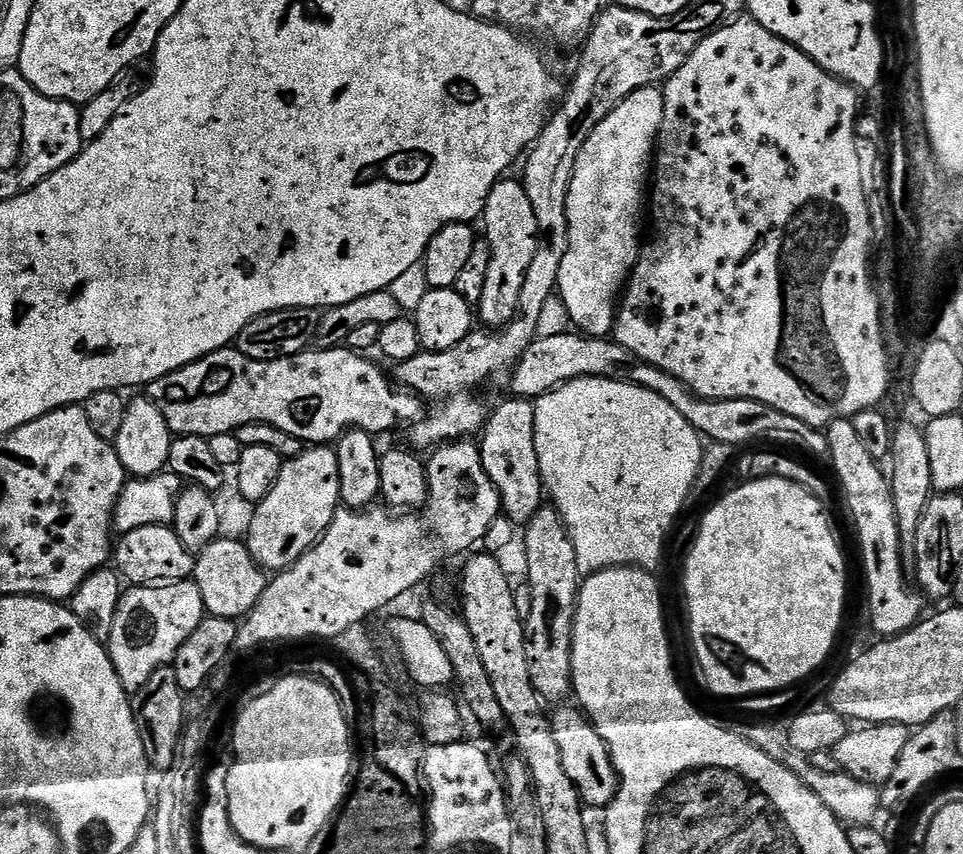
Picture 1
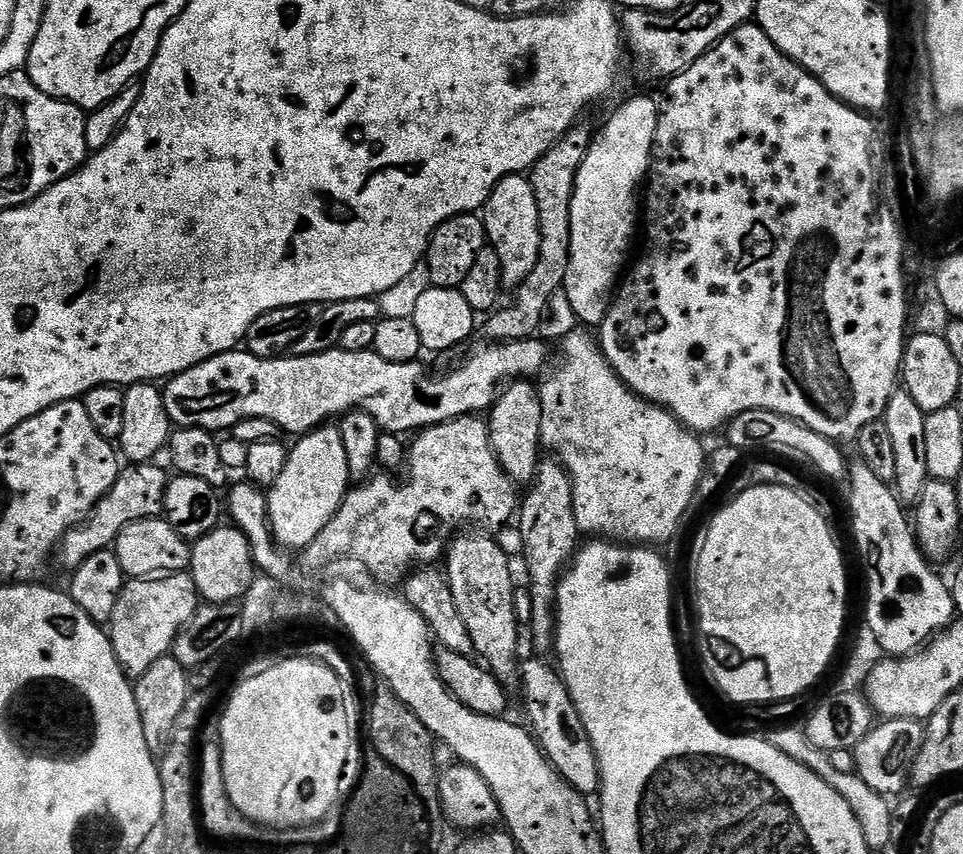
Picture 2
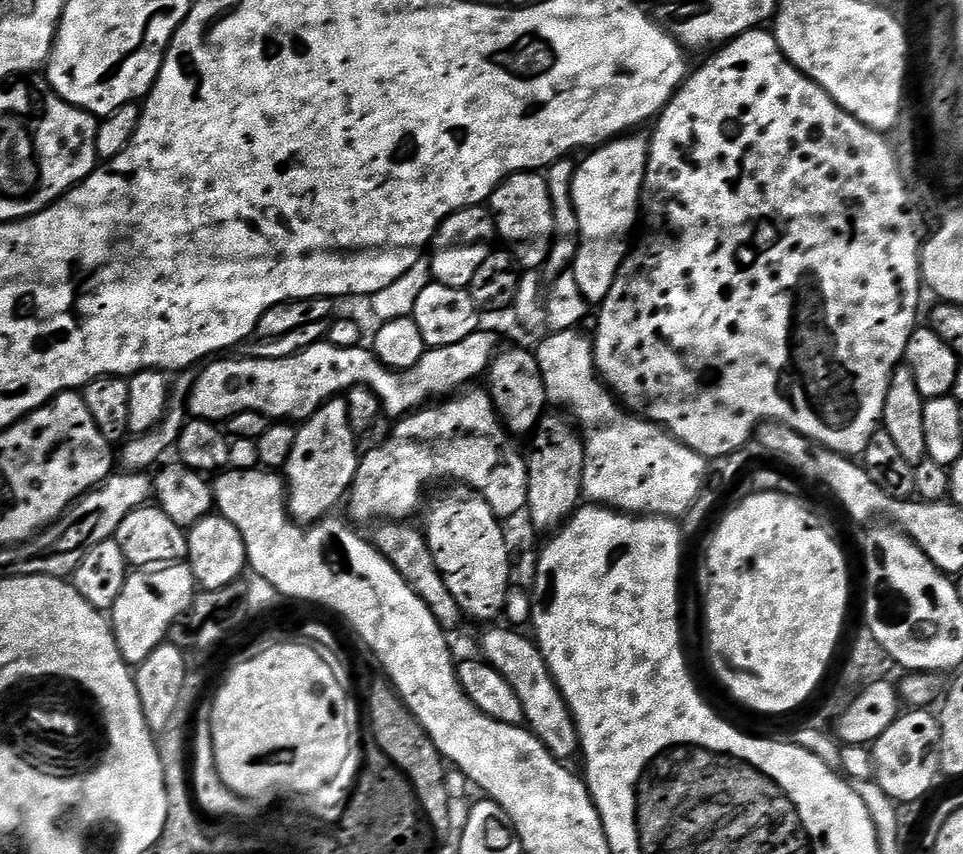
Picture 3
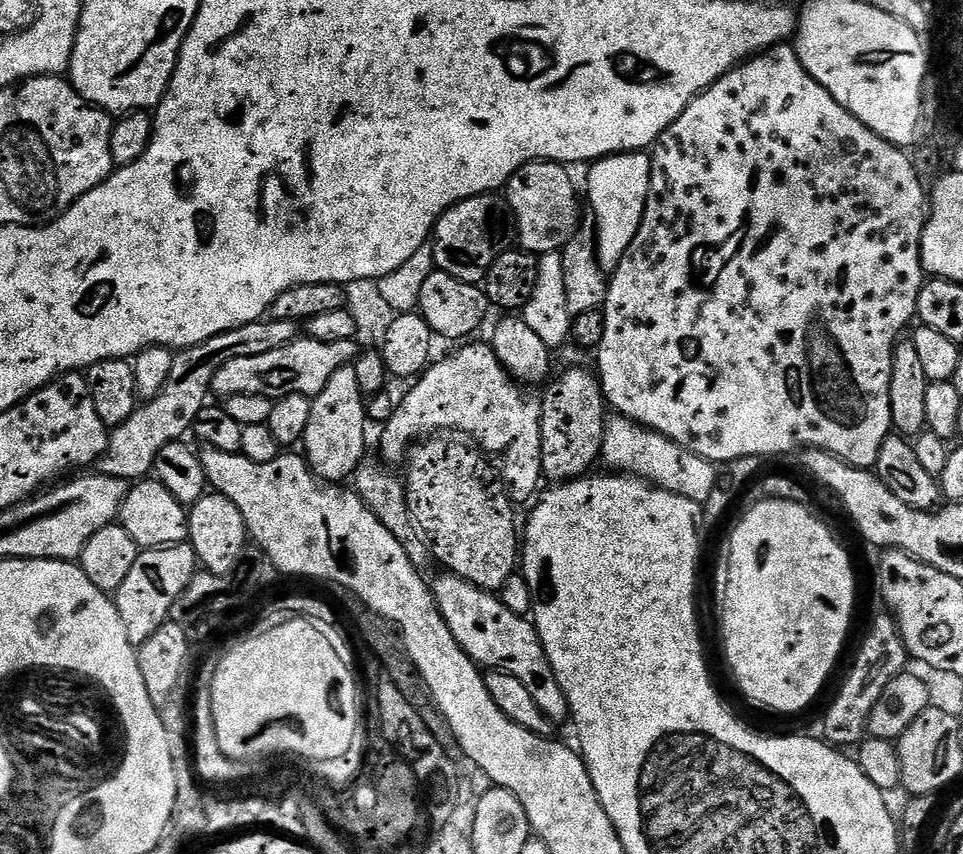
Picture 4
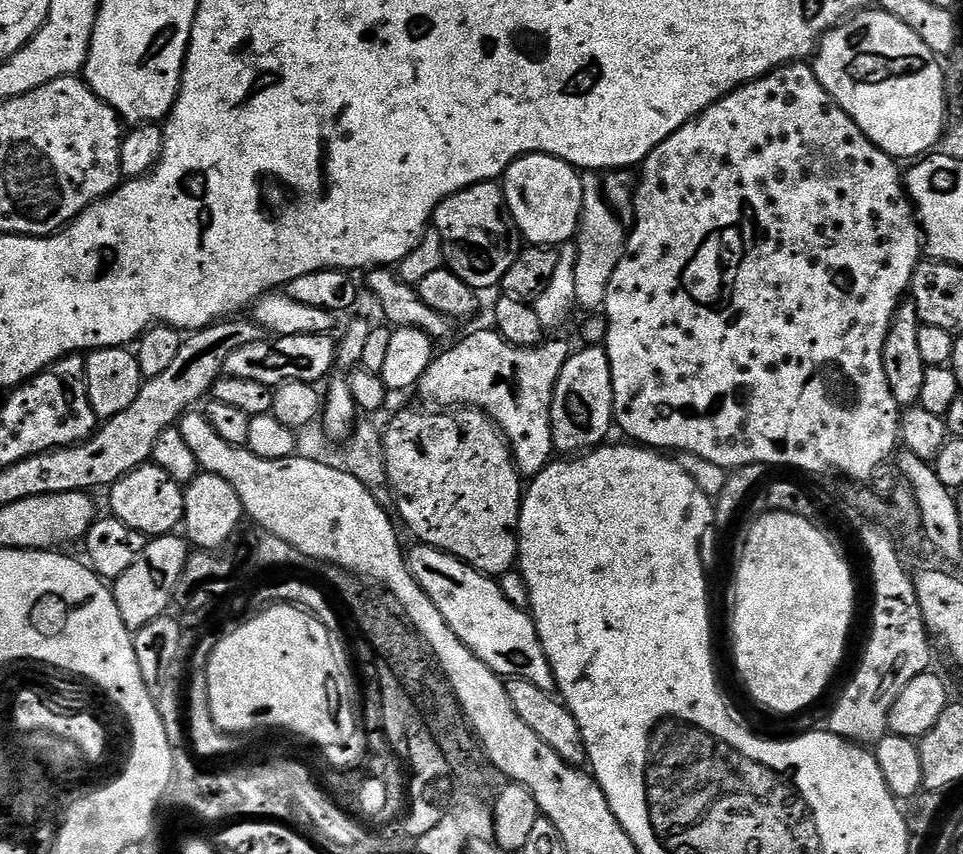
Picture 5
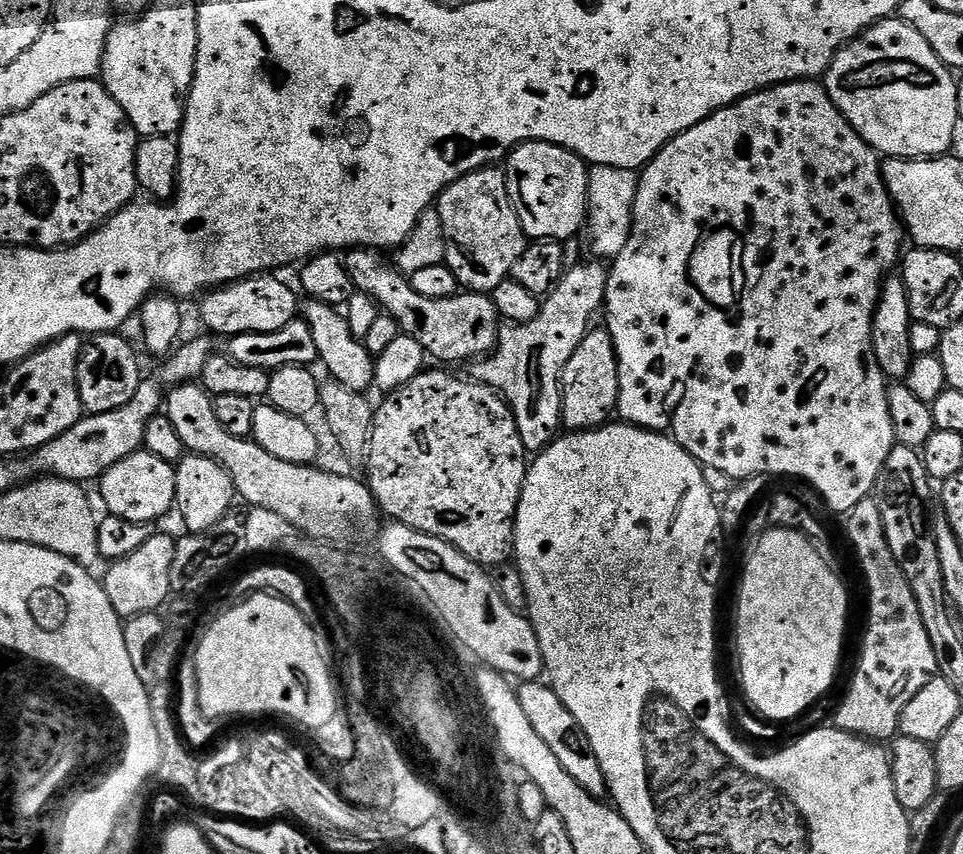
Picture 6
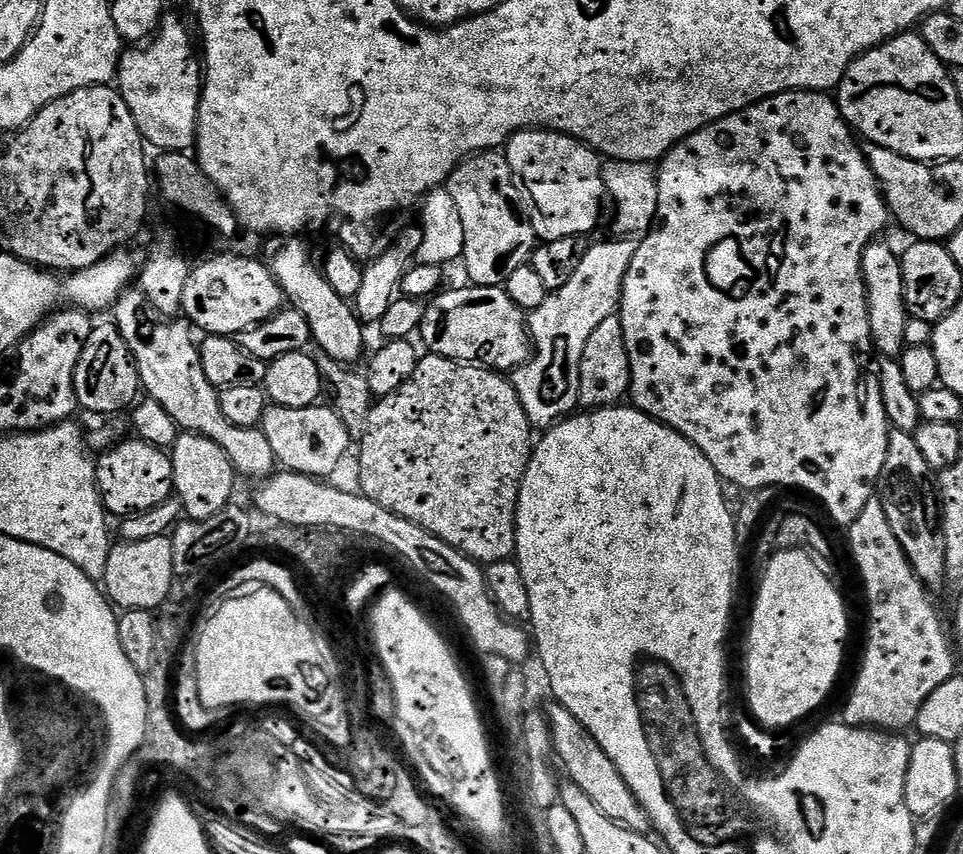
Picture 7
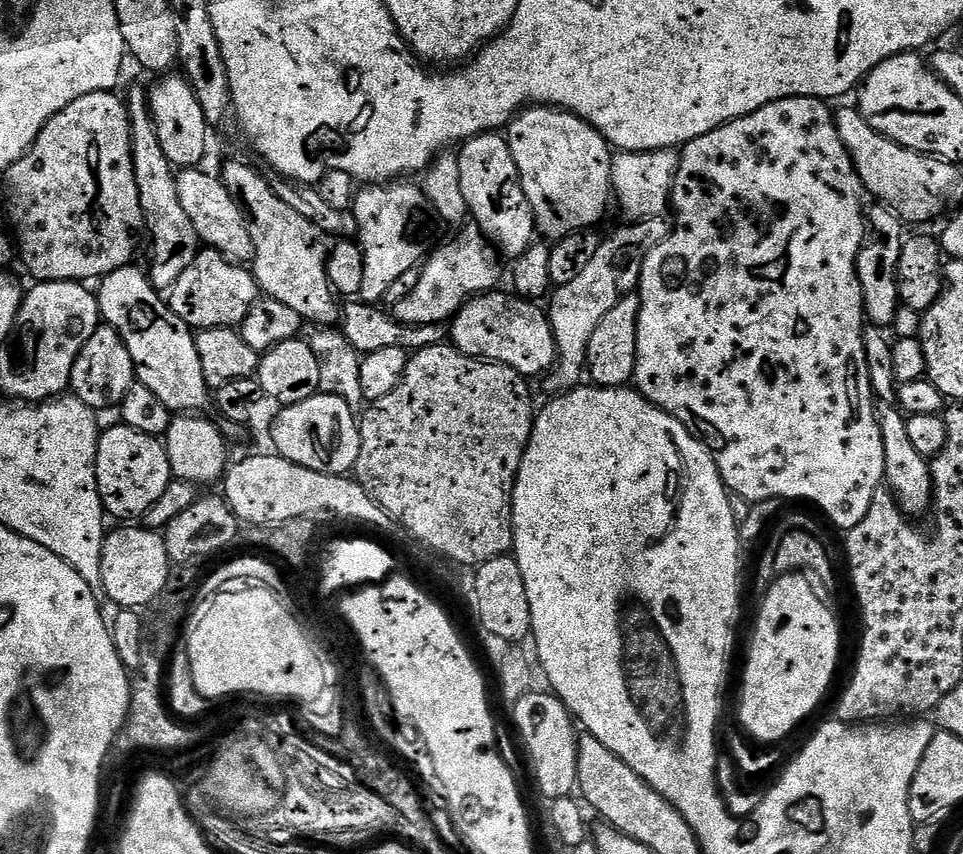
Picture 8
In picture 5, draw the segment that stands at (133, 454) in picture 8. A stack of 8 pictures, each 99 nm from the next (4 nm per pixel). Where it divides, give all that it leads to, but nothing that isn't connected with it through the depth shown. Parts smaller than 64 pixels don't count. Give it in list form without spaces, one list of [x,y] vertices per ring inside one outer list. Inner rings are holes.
[[[149,462],[135,468],[112,485],[108,493],[111,515],[126,522],[130,530],[138,530],[146,537],[173,535],[184,523],[184,488],[157,464]]]

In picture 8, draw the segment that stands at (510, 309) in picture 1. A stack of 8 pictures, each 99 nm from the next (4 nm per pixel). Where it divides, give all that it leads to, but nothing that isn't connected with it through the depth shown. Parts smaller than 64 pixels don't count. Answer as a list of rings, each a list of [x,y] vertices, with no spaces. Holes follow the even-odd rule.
[[[551,106],[525,107],[507,125],[506,135],[539,231],[559,238],[596,226],[612,196],[614,152],[604,135],[573,112]]]

